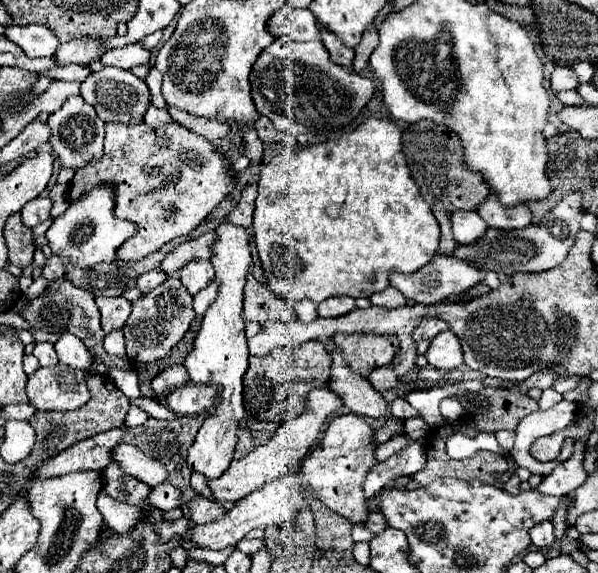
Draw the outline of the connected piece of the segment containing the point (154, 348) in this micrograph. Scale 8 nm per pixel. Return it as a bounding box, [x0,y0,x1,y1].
[123,277,195,363]

